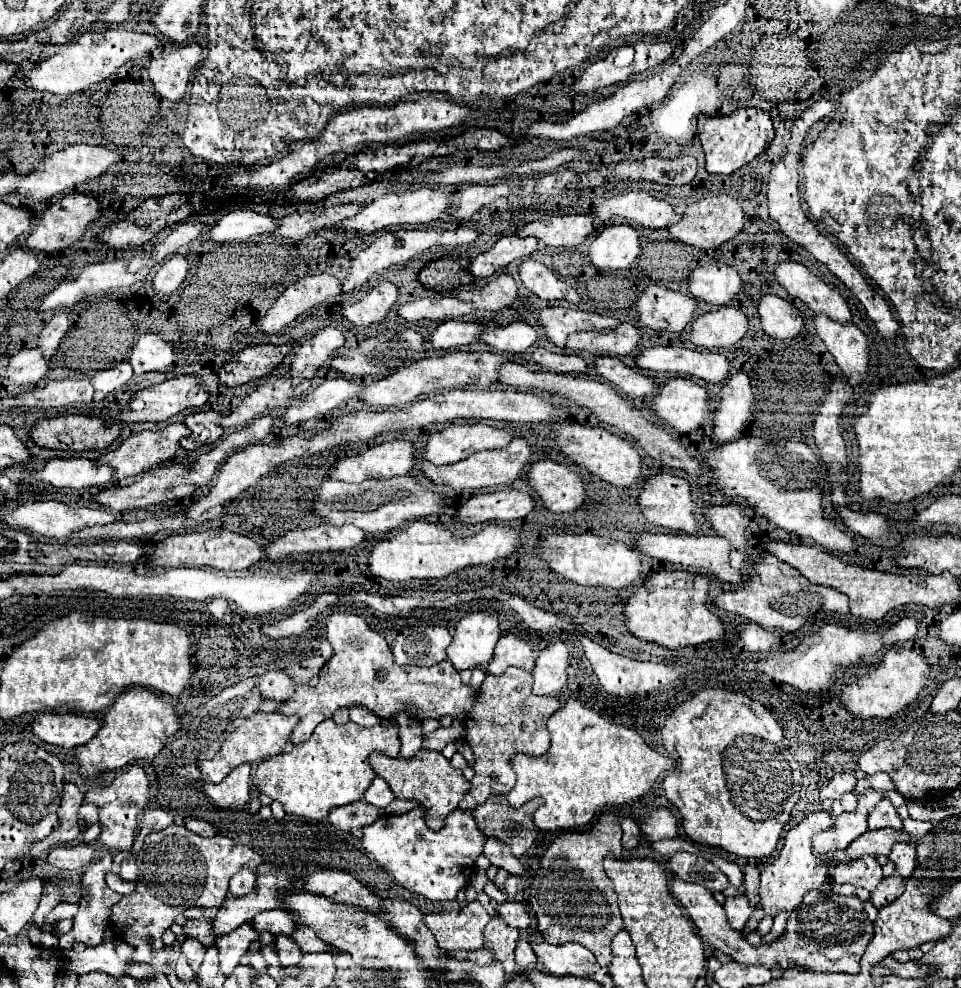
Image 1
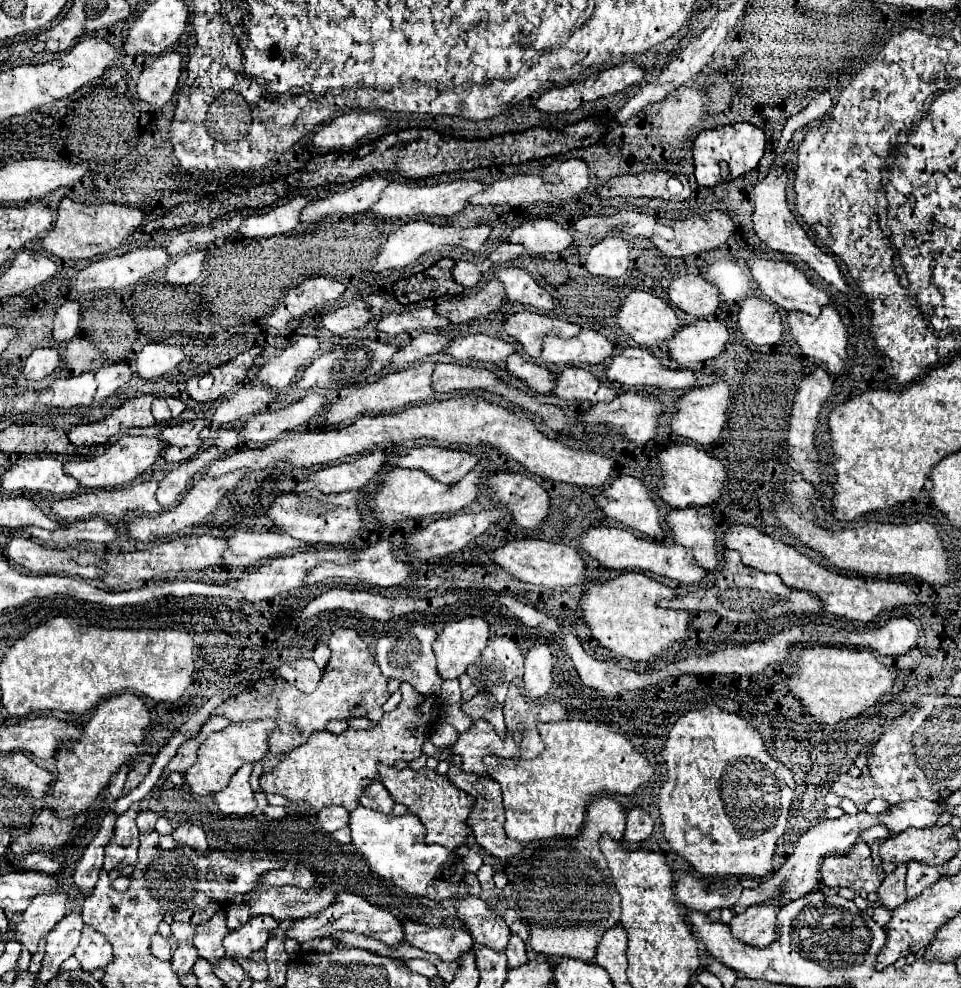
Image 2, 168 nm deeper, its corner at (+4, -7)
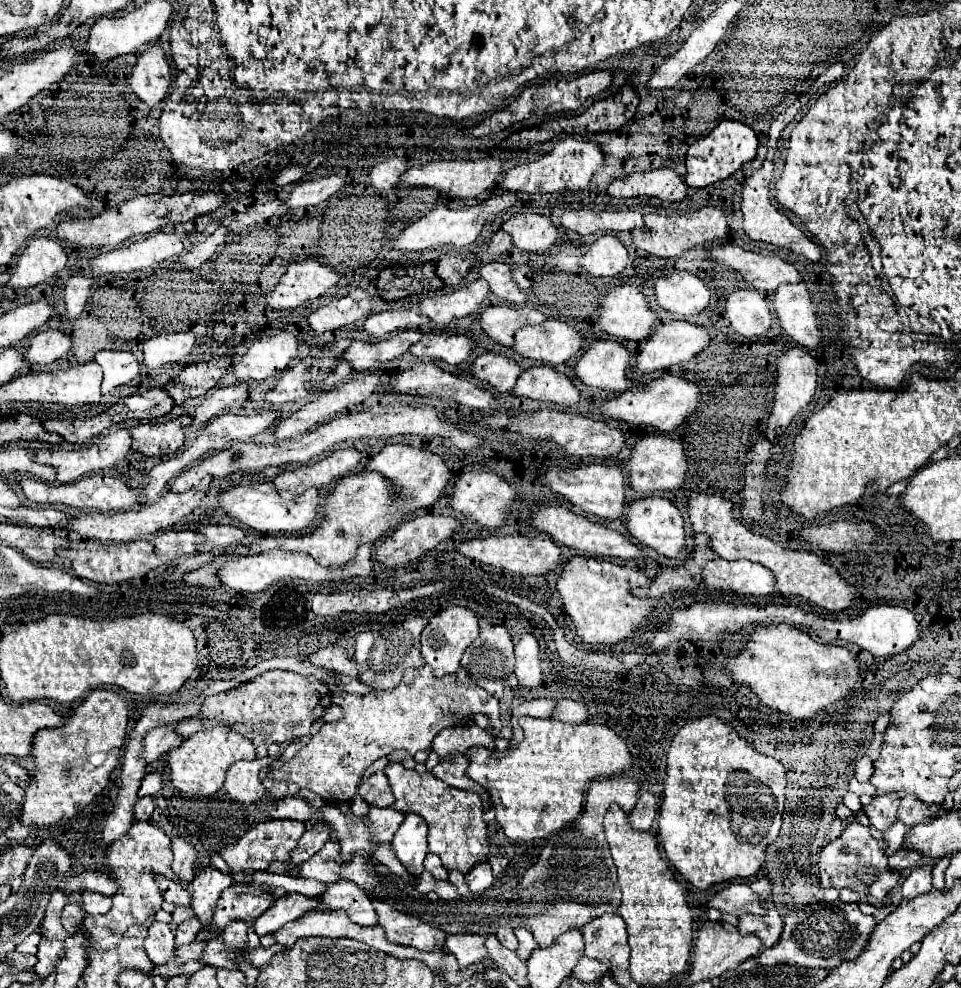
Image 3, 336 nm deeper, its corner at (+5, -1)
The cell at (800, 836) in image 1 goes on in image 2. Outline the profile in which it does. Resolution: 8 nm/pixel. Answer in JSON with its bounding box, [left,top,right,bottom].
[730,900,780,948]

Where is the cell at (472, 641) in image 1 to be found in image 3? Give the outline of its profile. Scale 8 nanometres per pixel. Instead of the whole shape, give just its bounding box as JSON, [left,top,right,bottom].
[421,606,479,678]

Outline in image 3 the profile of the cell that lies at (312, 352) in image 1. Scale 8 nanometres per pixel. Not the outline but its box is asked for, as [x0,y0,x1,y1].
[233,332,299,380]

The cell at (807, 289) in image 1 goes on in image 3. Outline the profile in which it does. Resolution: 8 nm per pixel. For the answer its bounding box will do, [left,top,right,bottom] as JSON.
[709,244,803,294]

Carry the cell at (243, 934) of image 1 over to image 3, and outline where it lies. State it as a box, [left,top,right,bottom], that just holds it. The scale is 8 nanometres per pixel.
[253,894,323,938]

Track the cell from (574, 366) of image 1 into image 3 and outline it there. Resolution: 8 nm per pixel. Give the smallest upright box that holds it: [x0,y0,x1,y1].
[471,352,523,392]

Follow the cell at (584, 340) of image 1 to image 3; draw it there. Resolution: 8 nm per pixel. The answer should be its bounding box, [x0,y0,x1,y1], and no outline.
[515,320,585,364]

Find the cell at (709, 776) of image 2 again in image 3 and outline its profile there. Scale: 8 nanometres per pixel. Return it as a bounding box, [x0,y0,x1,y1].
[657,716,785,890]

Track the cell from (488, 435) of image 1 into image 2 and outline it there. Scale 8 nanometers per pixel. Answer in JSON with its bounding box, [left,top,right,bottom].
[396,446,480,484]

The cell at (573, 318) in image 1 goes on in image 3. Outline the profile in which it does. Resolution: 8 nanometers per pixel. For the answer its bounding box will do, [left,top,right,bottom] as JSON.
[481,306,549,346]

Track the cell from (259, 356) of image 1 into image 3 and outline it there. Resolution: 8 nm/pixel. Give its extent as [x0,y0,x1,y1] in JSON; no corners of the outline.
[165,356,231,404]

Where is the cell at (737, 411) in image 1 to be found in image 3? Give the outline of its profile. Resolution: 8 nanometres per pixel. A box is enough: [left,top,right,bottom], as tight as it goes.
[601,374,703,436]

